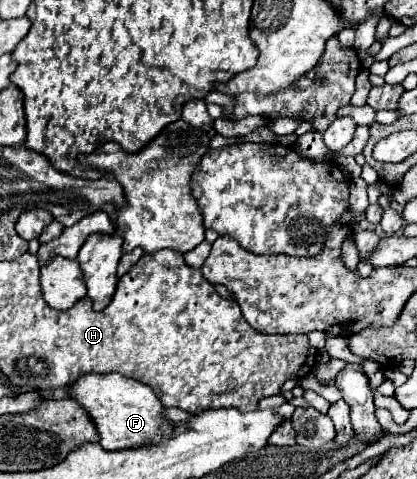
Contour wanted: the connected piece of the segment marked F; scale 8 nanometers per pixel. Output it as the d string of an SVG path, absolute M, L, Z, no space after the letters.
M88 372L68 386L70 398L74 398L94 422L100 446L106 450L134 448L134 444L148 444L164 440L172 428L172 422L164 418L158 396L142 382L126 378L122 374L94 374Z

